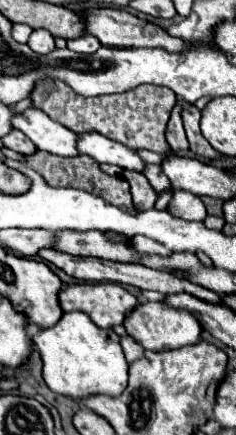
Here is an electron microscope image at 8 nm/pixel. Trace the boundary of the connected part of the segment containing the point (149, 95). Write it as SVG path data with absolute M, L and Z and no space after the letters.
M61 80L39 82L31 94L33 108L43 110L45 114L49 114L51 120L63 124L65 128L69 128L77 134L95 130L111 140L119 140L127 148L135 148L135 150L145 148L145 150L157 152L157 154L167 154L171 150L165 140L165 126L167 126L171 108L175 106L175 98L177 96L173 94L173 90L155 86L155 84L141 84L123 94L85 98L85 96L75 94Z

